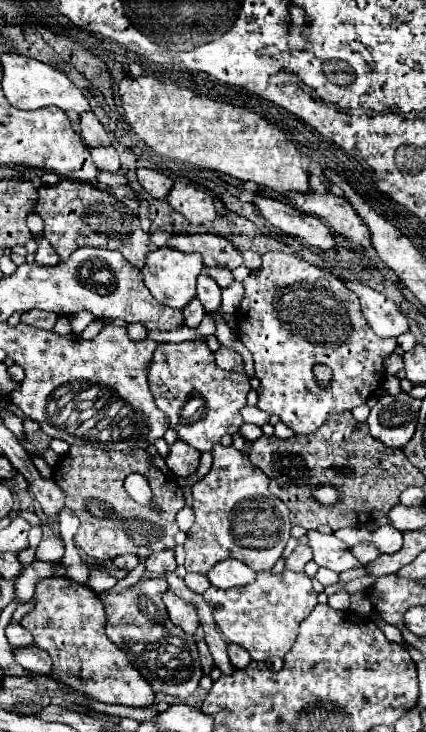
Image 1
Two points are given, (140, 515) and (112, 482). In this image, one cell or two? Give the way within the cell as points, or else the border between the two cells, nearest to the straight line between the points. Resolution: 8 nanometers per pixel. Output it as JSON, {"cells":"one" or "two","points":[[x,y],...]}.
{"cells":"one","points":[[118,507]]}

